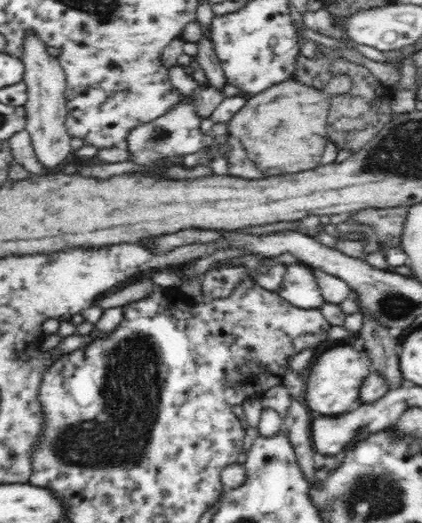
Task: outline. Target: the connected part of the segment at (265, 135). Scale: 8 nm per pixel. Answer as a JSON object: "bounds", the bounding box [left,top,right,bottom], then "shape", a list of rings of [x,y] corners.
{"bounds":[227,74,351,177],"shape":[[[338,74],[323,89],[302,84],[295,79],[284,80],[258,92],[227,122],[228,135],[237,138],[246,149],[249,160],[266,177],[296,174],[320,166],[327,141],[327,116],[334,95],[347,93],[351,78]]]}

